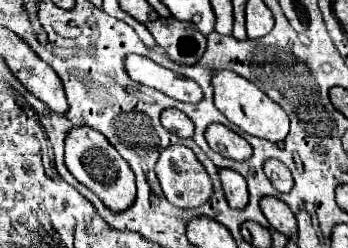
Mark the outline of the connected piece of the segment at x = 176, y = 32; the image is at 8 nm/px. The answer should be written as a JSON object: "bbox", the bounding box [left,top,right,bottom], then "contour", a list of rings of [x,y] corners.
{"bbox":[146,18,206,64],"contour":[[[158,18],[146,24],[158,46],[170,54],[178,64],[200,62],[206,50],[206,36],[202,36],[194,24],[180,22],[176,18]]]}

